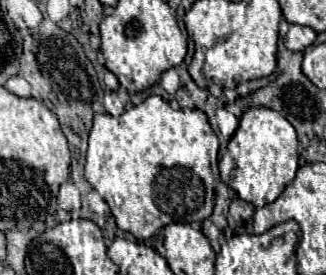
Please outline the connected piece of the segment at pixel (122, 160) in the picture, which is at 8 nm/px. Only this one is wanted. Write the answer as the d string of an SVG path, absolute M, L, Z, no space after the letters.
M152 95L120 117L108 113L94 115L84 177L110 205L116 225L132 233L138 241L146 241L170 223L202 223L210 217L214 207L215 177L219 177L219 145L208 117L200 109L172 109L162 97Z

